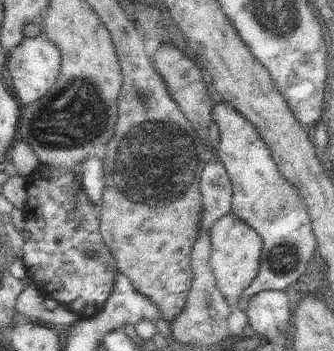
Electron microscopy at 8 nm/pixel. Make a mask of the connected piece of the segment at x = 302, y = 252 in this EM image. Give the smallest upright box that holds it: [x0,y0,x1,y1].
[214,100,318,311]

